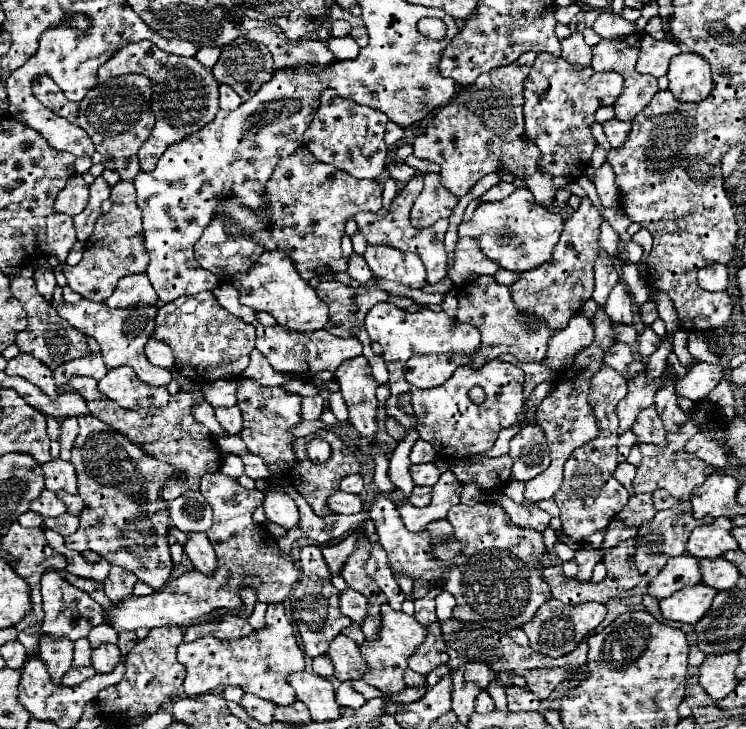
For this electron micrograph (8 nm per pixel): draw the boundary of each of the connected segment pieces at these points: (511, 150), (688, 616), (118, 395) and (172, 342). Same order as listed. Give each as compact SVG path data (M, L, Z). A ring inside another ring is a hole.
M524 52L514 64L486 72L470 86L458 86L448 106L440 108L430 126L416 138L414 156L438 164L444 188L456 198L468 194L490 172L510 172L526 182L540 206L552 208L556 198L552 176L540 172L540 150L524 136L522 84L534 60L536 52Z
M704 584L686 586L676 594L672 594L670 598L660 600L660 610L664 620L696 624L710 608L714 596L716 596L716 590L706 588Z
M128 366L108 370L108 374L98 382L98 390L126 410L162 408L168 404L170 396L166 386L148 386L140 382L136 372Z
M200 292L196 296L182 296L180 300L160 306L156 316L154 338L166 342L172 348L176 358L176 370L184 378L202 384L202 382L216 382L216 380L238 380L250 362L250 352L254 350L256 334L254 334L254 326L248 326L238 316L232 316L224 308L220 308L212 292Z

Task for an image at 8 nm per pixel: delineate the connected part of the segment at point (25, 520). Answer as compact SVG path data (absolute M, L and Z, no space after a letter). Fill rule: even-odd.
M31 510L25 512L18 518L18 522L26 528L40 527L41 523L43 523L43 520L44 519L42 516L32 512Z

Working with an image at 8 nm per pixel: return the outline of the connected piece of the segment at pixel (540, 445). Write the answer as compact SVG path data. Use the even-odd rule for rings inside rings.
M526 424L510 442L510 456L514 460L512 478L528 482L550 464L550 452L544 432L538 424Z

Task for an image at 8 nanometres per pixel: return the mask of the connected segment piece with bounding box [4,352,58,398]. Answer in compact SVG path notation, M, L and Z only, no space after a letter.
M20 352L16 358L12 358L4 370L8 376L22 376L24 380L28 380L30 384L38 386L42 392L46 392L46 396L56 398L58 390L52 378L52 370L48 366L44 366L42 362L38 362L36 358L32 358L30 354Z

